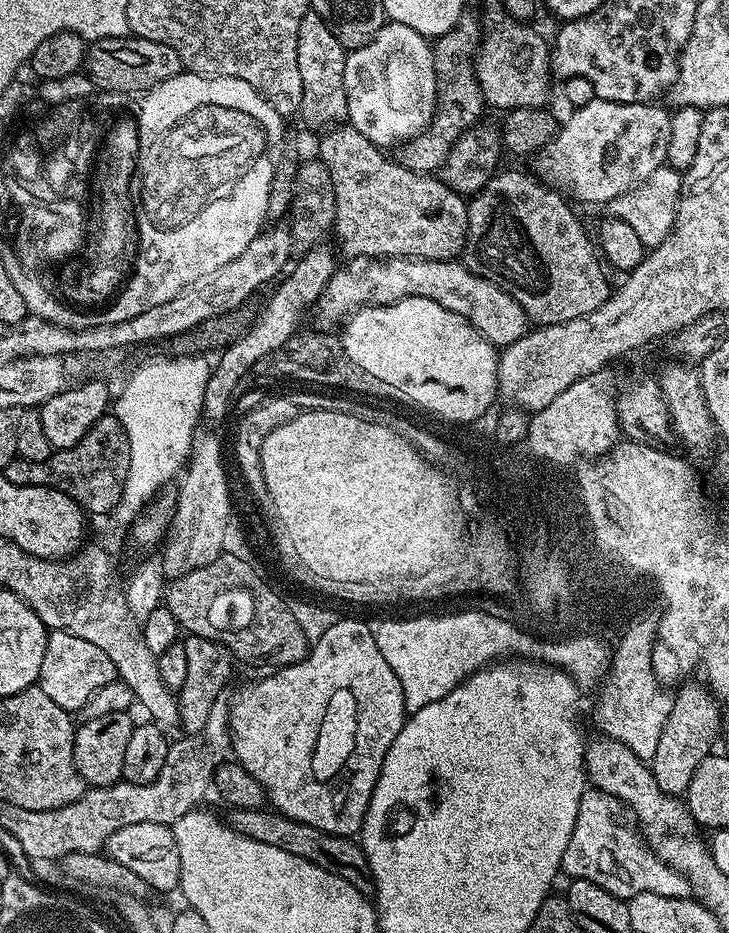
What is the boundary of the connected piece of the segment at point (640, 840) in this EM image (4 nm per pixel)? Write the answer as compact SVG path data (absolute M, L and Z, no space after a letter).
M585 787L582 802L578 802L578 818L574 818L574 834L570 834L566 854L562 854L561 869L570 874L573 880L594 882L594 886L610 890L610 894L614 894L619 900L629 901L643 892L662 894L666 898L689 899L692 896L692 888L688 885L687 878L671 868L662 858L658 858L658 854L643 835L631 823L628 825L624 821L624 815L626 816L626 809L618 798L614 798L614 794L606 794L600 788Z

